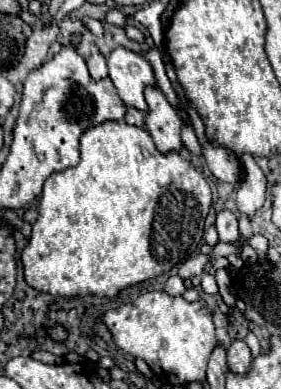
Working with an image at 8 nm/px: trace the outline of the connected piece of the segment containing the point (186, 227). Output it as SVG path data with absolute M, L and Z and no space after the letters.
M103 122L91 130L87 130L81 136L81 162L75 168L67 168L63 172L55 172L45 180L43 192L41 192L41 204L39 204L39 216L33 224L33 232L31 238L27 242L27 246L21 252L21 264L23 264L23 272L25 272L25 282L39 290L39 292L47 292L53 296L103 296L103 298L113 298L117 296L121 290L135 286L139 282L151 280L163 272L169 272L173 266L185 262L201 244L201 236L203 236L203 224L207 218L207 210L211 206L211 188L207 186L207 180L201 172L197 172L181 154L171 152L171 154L161 154L149 132L145 128L137 128L137 126L129 126L125 122Z

